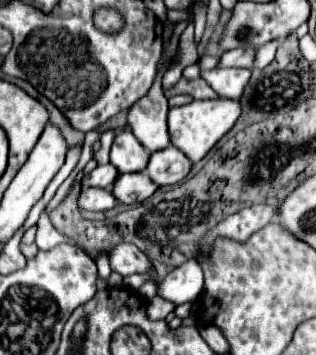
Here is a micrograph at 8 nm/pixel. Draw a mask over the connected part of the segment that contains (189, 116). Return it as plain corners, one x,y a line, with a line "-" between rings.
215,98
215,100
193,100
185,106
175,106
169,110
169,138
175,148
179,148
191,162
199,162
215,142
231,130
241,114
241,106
237,100

